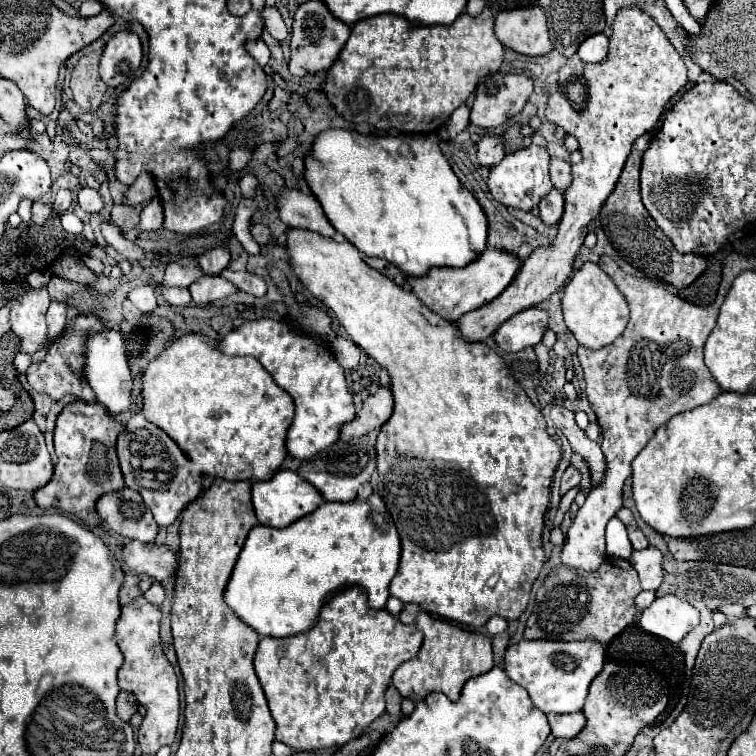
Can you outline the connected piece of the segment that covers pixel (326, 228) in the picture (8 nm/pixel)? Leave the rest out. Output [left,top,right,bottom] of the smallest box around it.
[277,189,337,237]

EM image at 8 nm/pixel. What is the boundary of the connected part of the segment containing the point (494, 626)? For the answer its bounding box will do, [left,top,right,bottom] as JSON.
[485,615,507,635]

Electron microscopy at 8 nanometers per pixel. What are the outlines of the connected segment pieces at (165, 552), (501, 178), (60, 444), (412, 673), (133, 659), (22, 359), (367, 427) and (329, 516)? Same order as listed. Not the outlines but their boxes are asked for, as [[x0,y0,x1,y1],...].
[[123,541,179,583],[489,145,553,211],[35,399,125,527],[393,605,493,701],[117,597,179,755],[13,349,45,387],[339,387,393,443],[225,495,401,637]]

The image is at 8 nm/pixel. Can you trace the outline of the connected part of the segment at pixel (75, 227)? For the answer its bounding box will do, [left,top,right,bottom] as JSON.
[61,211,83,235]

